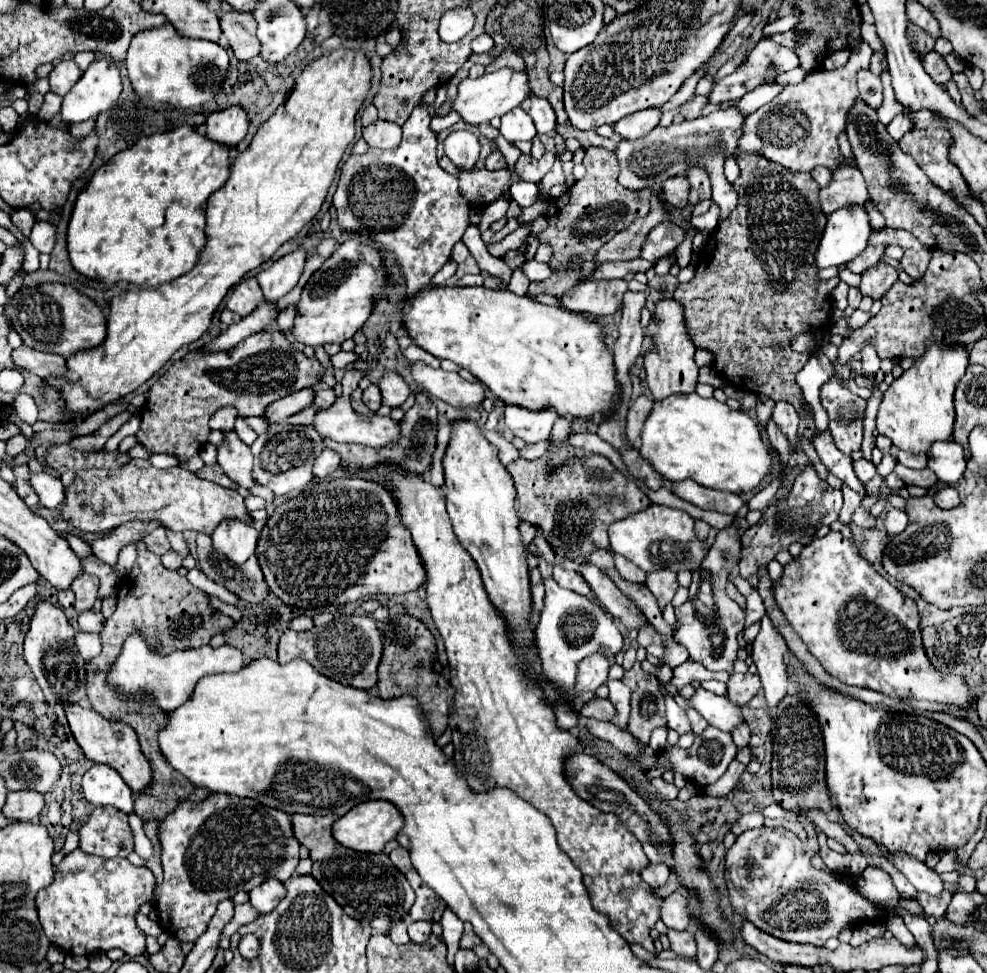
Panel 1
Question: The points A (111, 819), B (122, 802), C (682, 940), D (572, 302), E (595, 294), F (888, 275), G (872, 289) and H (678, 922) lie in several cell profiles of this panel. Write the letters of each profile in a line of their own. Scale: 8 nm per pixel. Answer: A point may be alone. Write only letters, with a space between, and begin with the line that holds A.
A
B
C
D E
F G
H

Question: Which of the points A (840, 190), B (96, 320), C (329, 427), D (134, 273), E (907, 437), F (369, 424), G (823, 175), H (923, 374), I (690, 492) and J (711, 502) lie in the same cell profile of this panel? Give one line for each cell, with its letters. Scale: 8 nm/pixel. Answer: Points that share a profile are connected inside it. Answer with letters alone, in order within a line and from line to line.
A
B
C F
D
E H
G
I J

